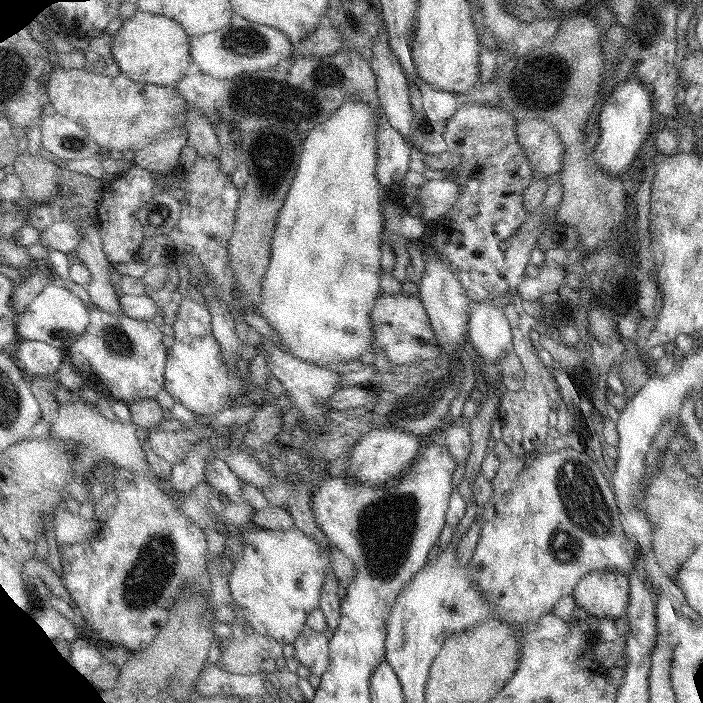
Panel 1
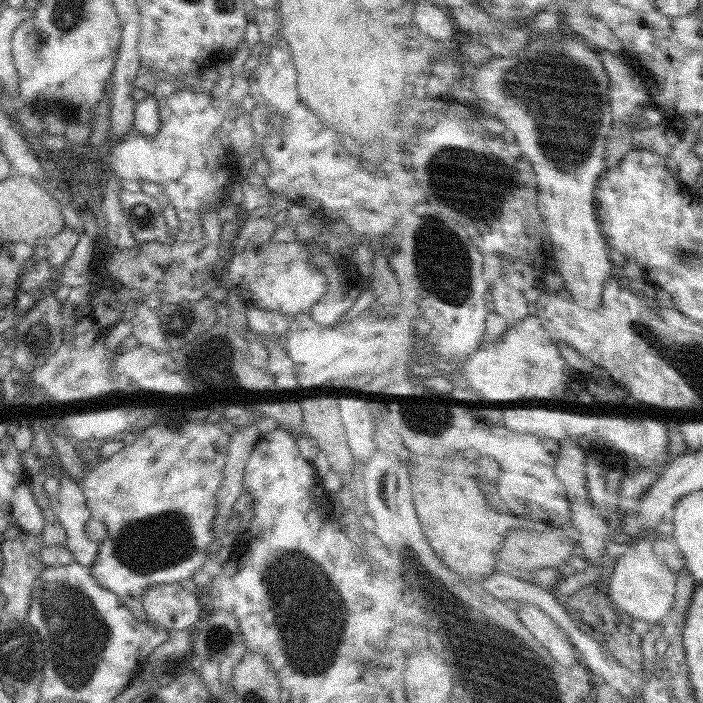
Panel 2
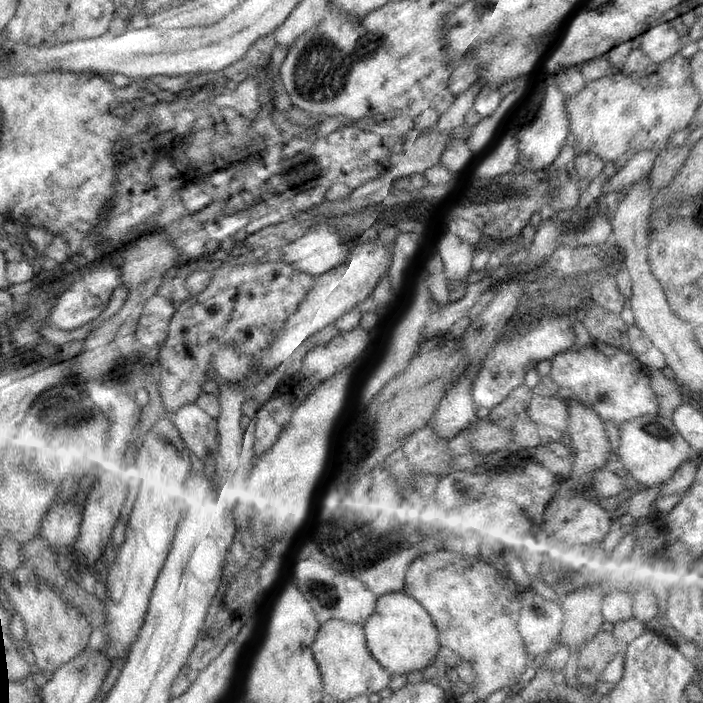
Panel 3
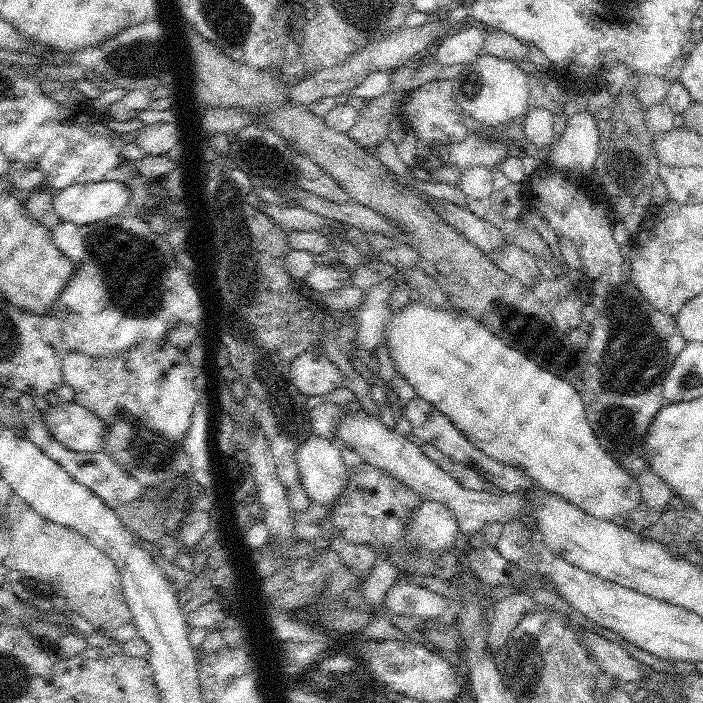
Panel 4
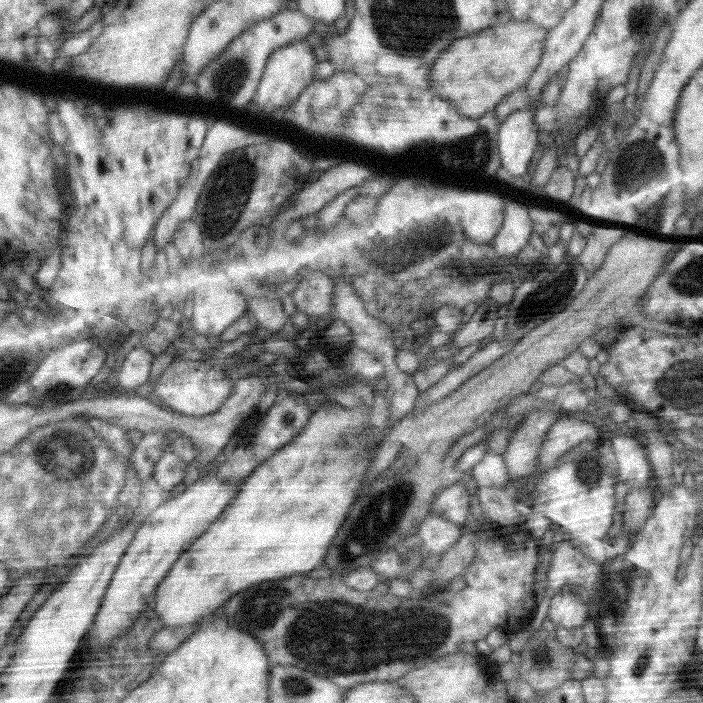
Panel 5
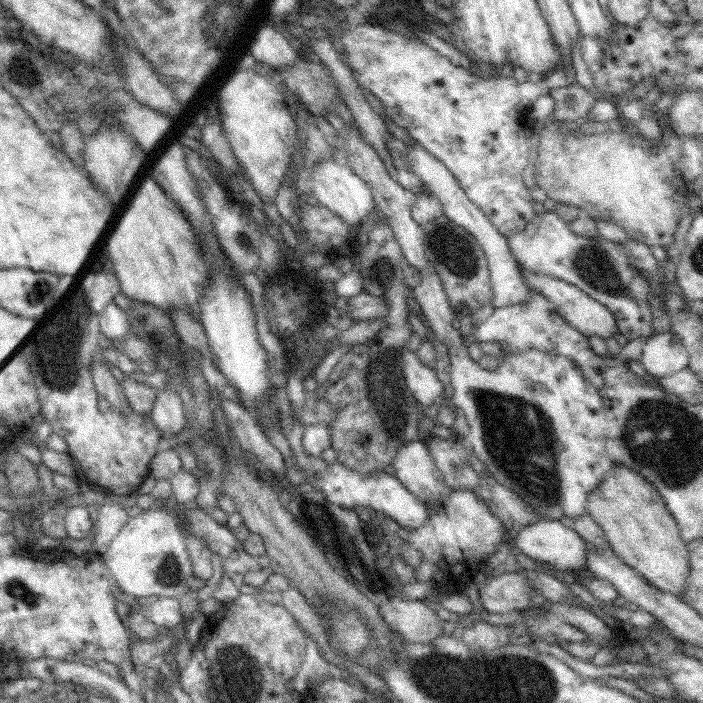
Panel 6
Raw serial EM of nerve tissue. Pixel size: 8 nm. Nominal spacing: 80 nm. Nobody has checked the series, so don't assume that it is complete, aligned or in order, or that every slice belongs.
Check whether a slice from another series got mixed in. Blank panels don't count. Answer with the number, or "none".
2

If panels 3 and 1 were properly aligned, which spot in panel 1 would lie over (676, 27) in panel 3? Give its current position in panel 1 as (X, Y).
(309, 669)

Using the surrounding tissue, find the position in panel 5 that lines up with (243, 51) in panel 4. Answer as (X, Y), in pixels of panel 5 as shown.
(653, 289)

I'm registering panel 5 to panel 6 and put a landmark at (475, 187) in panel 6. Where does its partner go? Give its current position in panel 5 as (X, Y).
(166, 181)

